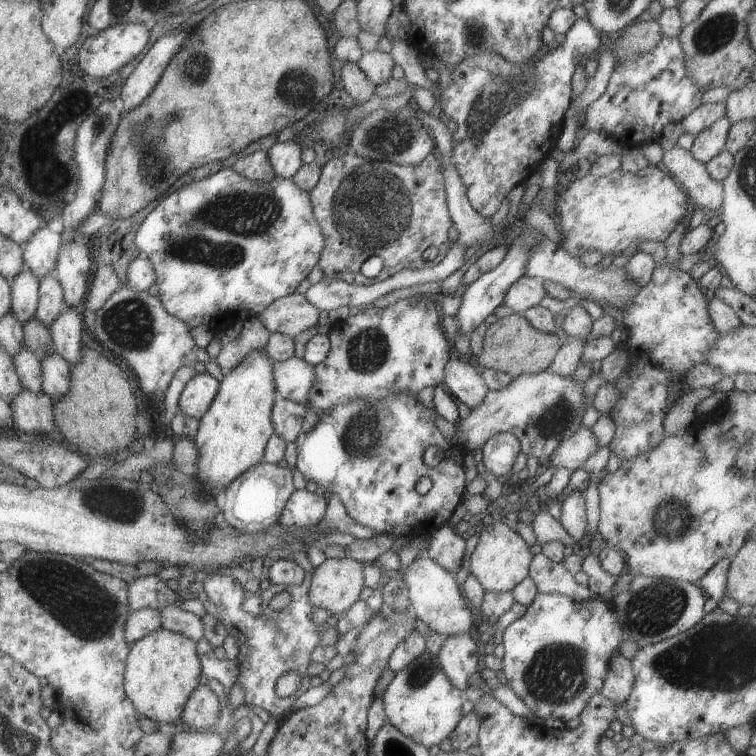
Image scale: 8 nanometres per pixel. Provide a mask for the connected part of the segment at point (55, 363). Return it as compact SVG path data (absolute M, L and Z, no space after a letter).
M57 353L45 356L41 362L41 388L52 402L61 400L61 396L69 390L71 380L70 364L67 364Z

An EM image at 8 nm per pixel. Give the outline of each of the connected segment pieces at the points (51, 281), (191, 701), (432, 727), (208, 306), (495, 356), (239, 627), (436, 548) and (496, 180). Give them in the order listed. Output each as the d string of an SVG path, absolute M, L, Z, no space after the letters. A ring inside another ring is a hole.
M52 274L39 278L38 284L39 296L34 317L49 328L64 305L62 288Z
M206 684L197 685L183 706L180 721L197 730L206 730L216 725L219 710L220 703L216 694Z
M428 649L405 664L405 668L397 670L382 695L386 722L403 736L427 748L432 744L438 745L457 726L462 717L463 701L461 691L447 680L439 668L436 652Z
M221 169L215 174L205 177L197 181L191 181L185 186L181 186L179 190L171 192L168 196L163 197L155 208L149 212L137 228L135 234L135 248L139 248L140 255L144 255L151 262L153 272L155 273L155 284L158 288L158 297L167 314L174 316L187 324L188 328L193 326L206 326L212 333L219 333L229 326L231 320L247 320L256 318L263 308L267 308L273 300L287 296L295 292L295 288L301 280L307 278L307 274L318 260L323 250L324 238L321 234L317 220L313 216L313 210L310 203L309 193L305 190L299 190L292 179L283 177L273 178L273 180L254 181L243 178L239 174L235 174L233 170Z
M519 313L497 318L485 330L481 354L473 359L480 369L491 369L514 378L521 374L545 371L551 364L559 340L555 334L545 334L535 330L527 319Z
M271 549L264 556L262 570L259 578L259 590L261 597L261 612L259 617L251 616L244 610L241 610L243 602L242 586L230 577L230 575L221 575L217 571L212 571L203 579L203 586L206 598L215 606L217 610L217 620L225 628L227 635L235 638L238 653L236 655L238 665L237 684L243 688L244 703L252 710L265 714L267 717L285 715L290 709L293 709L293 702L311 688L310 678L307 675L307 666L310 663L309 654L315 646L333 646L337 640L337 632L334 626L320 623L315 624L311 620L311 612L314 608L309 604L307 594L314 568L309 563L305 552L287 552L284 549ZM276 560L290 560L296 562L304 571L304 578L301 584L285 588L285 592L291 596L289 604L275 612L269 608L269 600L279 594L281 587L273 584L267 576L269 566ZM285 672L295 672L301 678L299 688L286 697L280 697L275 694L275 684L277 678Z
M449 524L435 529L430 537L425 556L431 562L435 561L435 564L443 570L455 575L465 552L465 541L459 534L453 532Z
M586 16L576 18L564 35L564 41L557 49L539 59L534 57L525 60L523 64L511 64L494 52L470 56L451 67L451 81L447 87L438 87L436 100L440 103L441 112L451 120L451 162L457 170L457 176L461 178L468 202L483 218L490 218L507 193L537 171L541 161L556 148L563 115L569 111L571 75L578 62L583 57L592 56L601 42L599 30L589 24Z

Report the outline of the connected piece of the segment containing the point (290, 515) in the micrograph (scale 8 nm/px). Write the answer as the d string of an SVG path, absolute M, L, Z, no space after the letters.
M294 489L279 514L278 525L304 529L315 526L323 518L325 509L326 503L320 491Z

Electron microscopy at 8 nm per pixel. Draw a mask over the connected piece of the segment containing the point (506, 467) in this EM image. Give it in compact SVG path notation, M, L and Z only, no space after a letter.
M497 433L490 436L481 448L481 470L493 476L505 476L511 470L520 444L513 434Z

